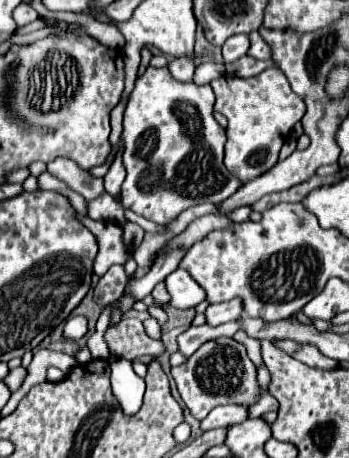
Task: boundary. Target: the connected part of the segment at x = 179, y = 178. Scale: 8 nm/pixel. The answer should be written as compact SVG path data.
M150 66L144 72L144 76L136 80L128 106L124 110L122 138L124 138L124 166L128 172L126 180L122 182L122 206L156 224L168 224L182 210L202 202L220 204L242 186L242 182L238 182L238 178L234 178L234 174L230 174L224 166L226 132L214 120L212 88L198 86L194 82L188 84L176 82L168 68Z

